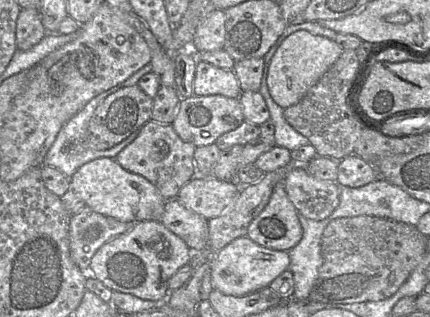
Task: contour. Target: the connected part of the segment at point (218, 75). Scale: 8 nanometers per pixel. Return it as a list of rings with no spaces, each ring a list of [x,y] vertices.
[[[198,60],[193,93],[193,96],[223,95],[229,98],[239,98],[241,88],[233,70],[218,68]]]

